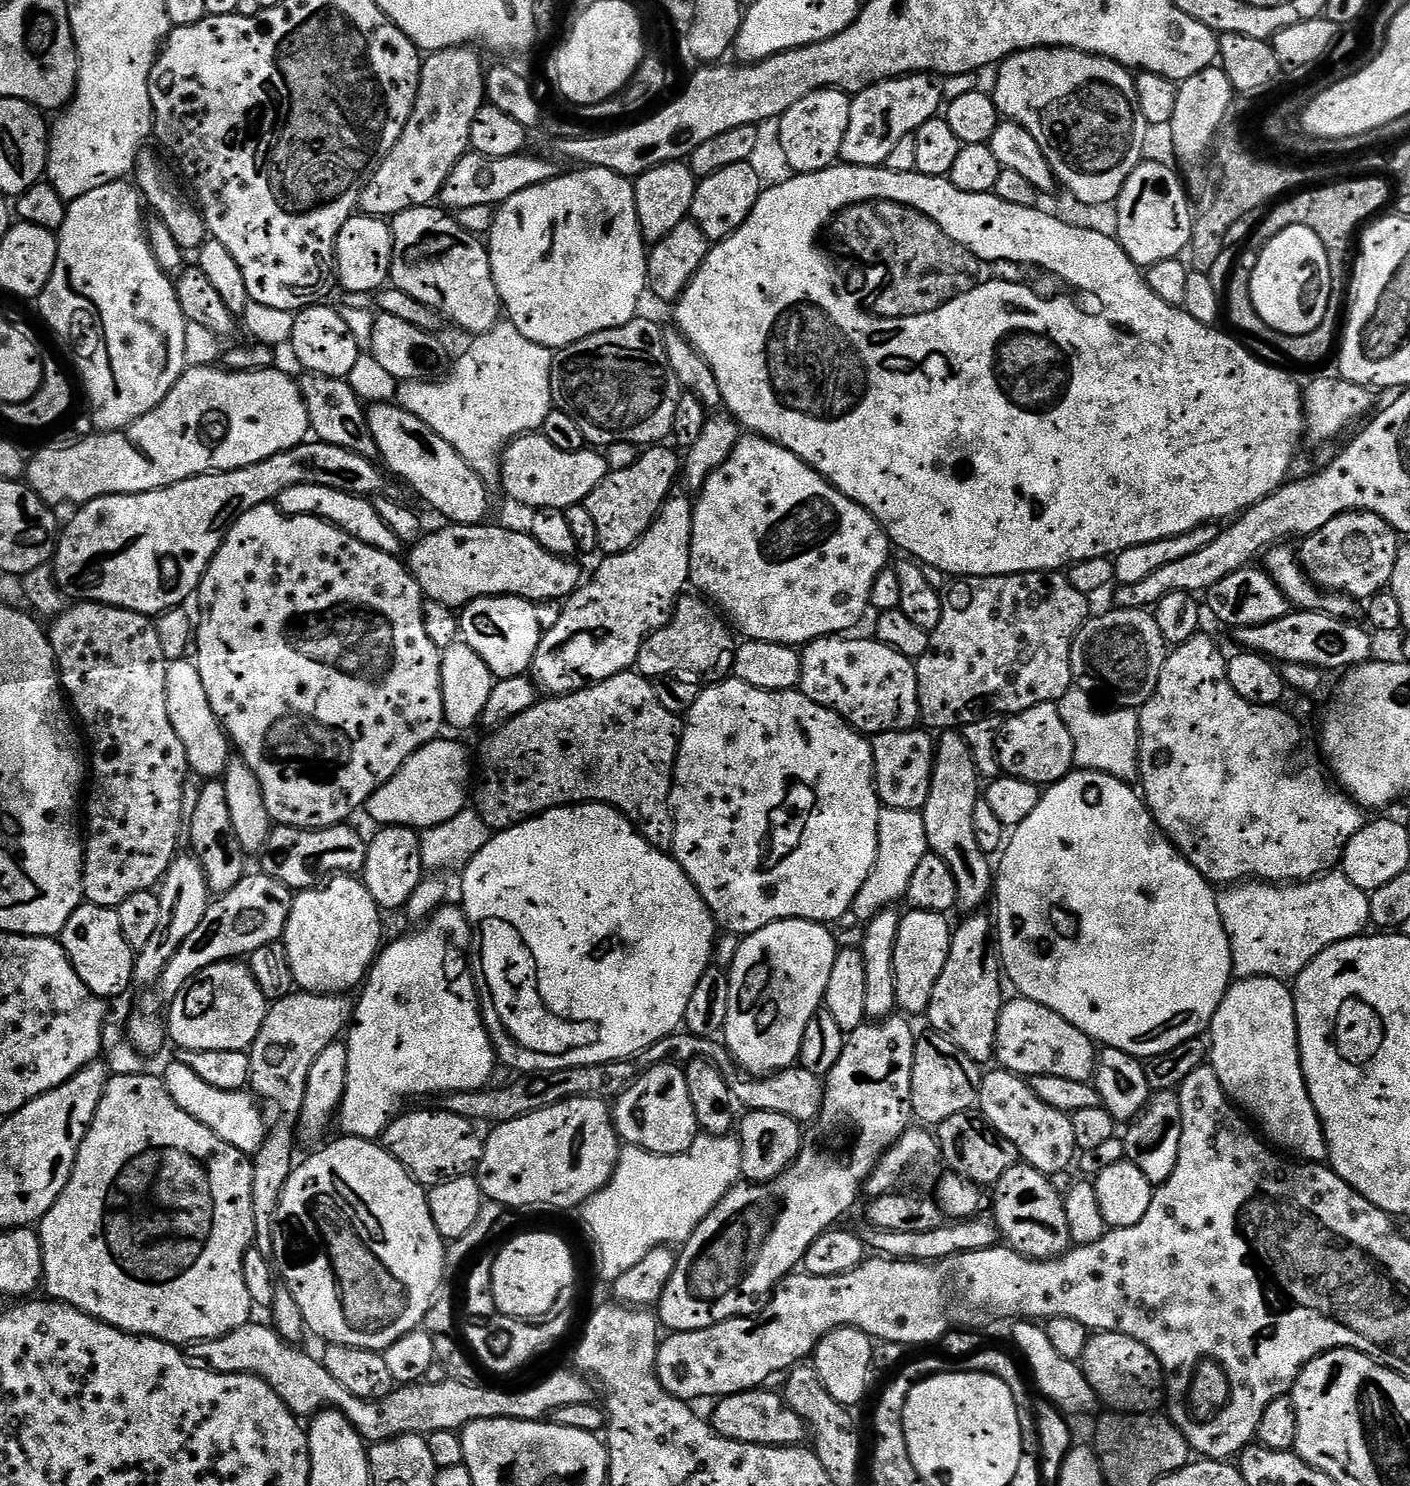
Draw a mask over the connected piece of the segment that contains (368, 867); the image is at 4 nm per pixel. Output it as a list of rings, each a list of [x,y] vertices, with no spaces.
[[[402,826],[381,827],[377,832],[380,833],[373,840],[367,841],[368,853],[362,873],[364,885],[381,910],[403,909],[426,872],[420,862],[421,833],[415,828]]]

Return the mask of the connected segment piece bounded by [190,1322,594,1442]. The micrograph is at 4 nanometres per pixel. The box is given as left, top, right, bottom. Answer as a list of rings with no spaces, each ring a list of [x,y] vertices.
[[[256,1323],[243,1324],[230,1334],[191,1345],[191,1359],[203,1362],[211,1372],[262,1378],[298,1418],[311,1418],[326,1408],[334,1408],[342,1413],[368,1442],[438,1430],[456,1432],[463,1430],[470,1422],[486,1418],[543,1421],[562,1406],[590,1404],[594,1400],[593,1381],[571,1367],[550,1373],[545,1380],[530,1385],[525,1392],[503,1392],[500,1388],[484,1388],[483,1383],[463,1384],[445,1378],[437,1384],[421,1382],[397,1387],[396,1391],[381,1400],[354,1398],[354,1394],[350,1394],[346,1386],[338,1386],[338,1382],[334,1382],[330,1370],[326,1370],[324,1363],[317,1357],[315,1360],[314,1357],[299,1352],[301,1349],[282,1339],[271,1323]]]

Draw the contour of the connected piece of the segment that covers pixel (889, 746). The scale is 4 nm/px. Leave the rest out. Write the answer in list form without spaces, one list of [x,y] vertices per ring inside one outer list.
[[[927,731],[880,732],[871,737],[872,757],[876,767],[876,793],[885,808],[914,810],[919,812],[926,806],[930,794],[932,767],[936,761],[936,746]]]

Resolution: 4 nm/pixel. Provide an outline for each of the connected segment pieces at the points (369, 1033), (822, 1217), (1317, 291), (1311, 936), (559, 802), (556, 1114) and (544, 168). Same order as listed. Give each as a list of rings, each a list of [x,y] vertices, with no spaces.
[[[441,906],[423,921],[413,932],[408,932],[405,936],[397,938],[393,944],[385,943],[381,947],[377,957],[372,961],[372,967],[368,969],[368,975],[363,981],[362,989],[364,993],[354,1004],[354,1011],[350,1021],[350,1047],[348,1050],[348,1073],[346,1074],[346,1090],[340,1103],[338,1113],[338,1128],[345,1136],[357,1136],[363,1140],[376,1140],[383,1137],[384,1131],[388,1129],[391,1120],[396,1119],[405,1111],[404,1100],[411,1096],[437,1096],[443,1098],[450,1092],[478,1092],[485,1087],[484,1084],[492,1076],[492,1071],[498,1065],[498,1052],[492,1049],[492,1040],[488,1037],[488,1028],[484,1025],[484,1020],[480,1017],[480,996],[476,993],[476,984],[472,981],[472,972],[468,969],[468,951],[474,948],[474,929],[468,923],[468,917],[464,915],[459,907],[448,908]]]
[[[893,1014],[888,1017],[886,1020],[881,1020],[879,1022],[865,1022],[861,1028],[854,1030],[853,1032],[847,1033],[844,1045],[842,1046],[842,1054],[838,1054],[838,1062],[834,1062],[834,1066],[826,1074],[826,1079],[823,1081],[824,1085],[824,1105],[820,1108],[820,1113],[816,1116],[815,1120],[812,1121],[810,1127],[803,1133],[802,1143],[800,1146],[800,1153],[796,1155],[796,1160],[791,1164],[787,1170],[782,1173],[777,1180],[770,1180],[766,1184],[754,1184],[751,1182],[741,1182],[732,1188],[726,1194],[726,1198],[722,1198],[722,1202],[718,1202],[718,1206],[710,1213],[703,1222],[698,1226],[698,1230],[694,1230],[694,1234],[685,1244],[679,1249],[676,1265],[674,1266],[674,1274],[670,1274],[670,1282],[666,1282],[666,1290],[662,1294],[658,1305],[658,1320],[661,1325],[664,1324],[668,1327],[667,1331],[669,1333],[674,1332],[689,1332],[690,1330],[706,1330],[710,1326],[714,1326],[718,1322],[726,1322],[730,1318],[735,1316],[753,1316],[753,1314],[758,1310],[758,1305],[775,1289],[776,1285],[784,1279],[785,1276],[793,1275],[803,1265],[804,1255],[806,1250],[810,1250],[810,1246],[823,1234],[823,1232],[829,1231],[833,1226],[839,1225],[841,1223],[840,1219],[851,1210],[852,1207],[856,1204],[856,1199],[859,1198],[860,1192],[862,1196],[862,1189],[865,1187],[866,1181],[869,1176],[872,1175],[872,1171],[878,1166],[878,1162],[882,1157],[884,1157],[885,1152],[896,1143],[896,1139],[903,1134],[903,1132],[908,1131],[910,1125],[913,1123],[914,1117],[912,1115],[912,1071],[914,1070],[914,1050],[916,1049],[916,1037],[918,1035],[917,1029],[912,1029],[913,1021],[909,1019],[907,1015],[904,1014]]]
[[[1290,226],[1290,230],[1282,230],[1278,238],[1269,242],[1254,266],[1250,282],[1254,310],[1258,310],[1262,322],[1266,322],[1266,326],[1270,326],[1273,332],[1281,332],[1287,336],[1301,336],[1314,331],[1322,322],[1322,318],[1326,318],[1330,294],[1333,291],[1326,250],[1322,242],[1318,242],[1318,234],[1314,234],[1314,230],[1306,226]]]
[[[1339,870],[1325,872],[1323,876],[1318,876],[1315,880],[1288,882],[1283,886],[1267,882],[1241,882],[1225,887],[1223,891],[1217,895],[1216,901],[1218,902],[1218,914],[1222,918],[1222,926],[1226,930],[1228,941],[1230,942],[1233,973],[1242,980],[1246,978],[1274,978],[1275,980],[1285,982],[1295,981],[1296,977],[1302,974],[1302,970],[1306,970],[1306,966],[1310,966],[1310,962],[1314,958],[1318,958],[1318,954],[1322,954],[1322,950],[1334,946],[1334,942],[1342,942],[1343,940],[1349,940],[1350,938],[1359,936],[1367,929],[1364,927],[1369,927],[1370,902],[1368,901],[1368,897],[1369,893],[1358,890],[1358,886],[1354,886],[1354,882],[1350,882],[1350,878],[1346,878],[1344,873]]]
[[[629,670],[627,672],[619,672],[617,676],[611,676],[605,680],[600,680],[596,684],[589,684],[588,687],[578,690],[577,692],[568,692],[565,696],[554,696],[551,698],[544,698],[537,702],[534,706],[530,706],[530,710],[526,710],[522,714],[518,714],[518,718],[510,718],[507,722],[500,725],[499,728],[489,731],[488,737],[484,740],[484,745],[480,748],[480,764],[478,760],[478,780],[480,776],[480,785],[475,785],[474,788],[474,811],[482,818],[482,822],[486,822],[486,826],[493,830],[503,830],[505,828],[513,828],[514,825],[520,824],[523,820],[530,816],[539,816],[542,812],[549,812],[551,808],[566,808],[569,804],[608,804],[611,808],[617,808],[621,814],[634,825],[636,831],[649,840],[653,846],[661,850],[668,850],[672,847],[672,839],[674,838],[674,822],[672,821],[672,772],[676,768],[676,751],[680,748],[680,734],[682,731],[682,720],[679,715],[670,710],[666,710],[666,706],[662,706],[662,702],[658,702],[658,694],[656,693],[656,685],[649,677],[641,676],[639,671]]]
[[[579,1096],[578,1098],[570,1098],[558,1102],[554,1106],[546,1106],[537,1112],[527,1112],[525,1116],[519,1116],[513,1120],[507,1120],[505,1124],[495,1125],[491,1130],[492,1133],[486,1136],[484,1140],[484,1153],[480,1159],[480,1166],[478,1169],[478,1179],[480,1182],[480,1191],[484,1193],[485,1197],[494,1202],[504,1205],[505,1209],[512,1210],[512,1208],[576,1208],[579,1209],[588,1199],[593,1196],[598,1190],[602,1190],[610,1182],[610,1178],[616,1169],[616,1163],[620,1157],[620,1149],[622,1141],[616,1135],[616,1125],[613,1117],[610,1115],[603,1103],[595,1098],[585,1098]]]
[[[469,151],[450,174],[438,197],[439,203],[448,210],[459,210],[470,206],[499,206],[505,204],[514,194],[530,190],[530,186],[542,186],[556,176],[561,175],[562,168],[555,164],[555,159],[547,160],[544,156],[521,154],[510,158],[486,158],[482,154]]]

